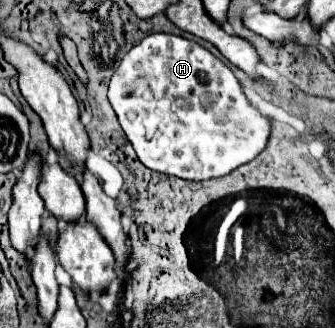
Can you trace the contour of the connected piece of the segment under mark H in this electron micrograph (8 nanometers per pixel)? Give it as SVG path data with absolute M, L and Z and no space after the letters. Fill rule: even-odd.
M149 34L125 54L111 78L109 102L137 158L149 170L183 180L203 182L227 176L241 164L255 160L271 134L271 118L249 104L235 74L197 42L173 34Z

